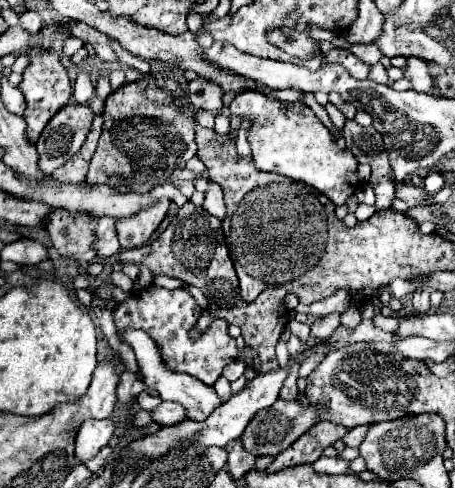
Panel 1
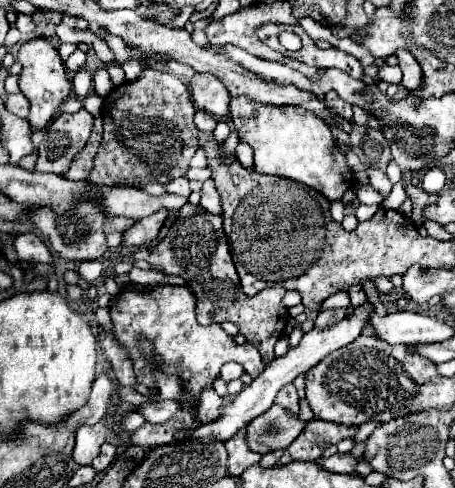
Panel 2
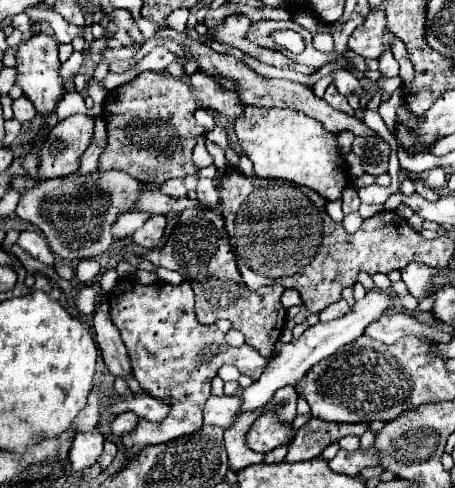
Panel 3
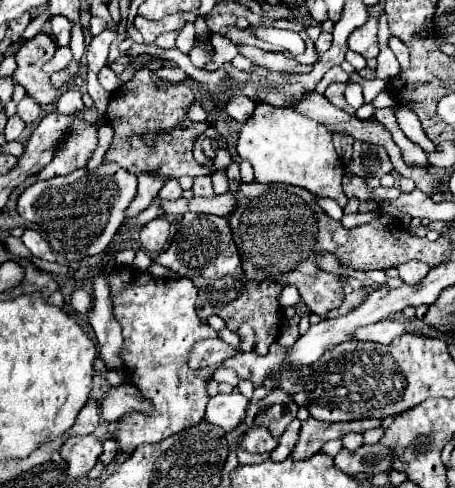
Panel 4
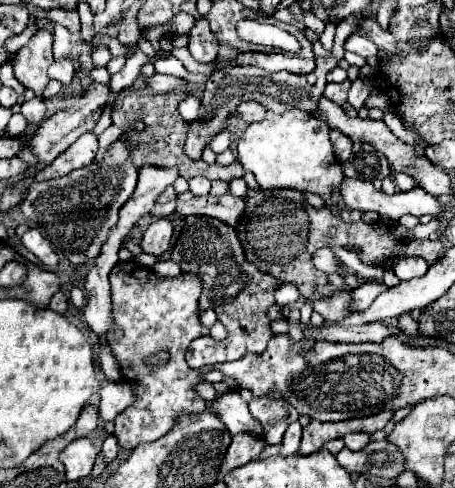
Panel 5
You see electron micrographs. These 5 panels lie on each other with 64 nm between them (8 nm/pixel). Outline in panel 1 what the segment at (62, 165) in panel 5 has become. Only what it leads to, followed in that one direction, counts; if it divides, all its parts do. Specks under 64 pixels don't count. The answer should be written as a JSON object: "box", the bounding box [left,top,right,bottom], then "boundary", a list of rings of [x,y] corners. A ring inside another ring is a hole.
{"box":[36,104,92,174],"boundary":[[[66,104],[52,116],[36,142],[36,150],[40,154],[38,166],[42,172],[52,174],[80,150],[86,134],[90,132],[92,118],[92,108],[80,104]]]}

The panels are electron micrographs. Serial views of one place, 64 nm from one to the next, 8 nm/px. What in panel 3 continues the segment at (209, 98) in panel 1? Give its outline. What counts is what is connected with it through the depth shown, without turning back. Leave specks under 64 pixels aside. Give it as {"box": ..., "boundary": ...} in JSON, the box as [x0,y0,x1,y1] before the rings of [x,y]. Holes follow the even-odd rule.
{"box":[190,72,242,118],"boundary":[[[196,72],[190,76],[190,86],[192,86],[200,106],[210,108],[210,110],[230,116],[230,118],[240,116],[242,102],[238,98],[238,94],[232,90],[220,88],[212,76],[208,76],[204,72]]]}

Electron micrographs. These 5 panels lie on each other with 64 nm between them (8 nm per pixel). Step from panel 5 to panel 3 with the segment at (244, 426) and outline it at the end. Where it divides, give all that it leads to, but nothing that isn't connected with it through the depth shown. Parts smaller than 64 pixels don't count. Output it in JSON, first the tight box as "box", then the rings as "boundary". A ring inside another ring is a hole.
{"box":[204,396,242,428],"boundary":[[[210,396],[204,406],[204,424],[214,424],[220,428],[228,428],[236,418],[236,412],[242,404],[240,396]]]}

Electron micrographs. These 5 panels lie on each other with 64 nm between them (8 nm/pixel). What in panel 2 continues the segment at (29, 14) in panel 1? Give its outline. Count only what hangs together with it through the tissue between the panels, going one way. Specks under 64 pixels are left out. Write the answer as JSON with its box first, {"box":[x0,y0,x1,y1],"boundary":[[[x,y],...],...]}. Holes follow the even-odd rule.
{"box":[16,14,36,34],"boundary":[[[18,14],[18,20],[16,20],[16,28],[22,32],[22,34],[32,34],[32,32],[36,32],[36,22],[34,22],[34,18],[32,16],[28,16],[28,14]]]}

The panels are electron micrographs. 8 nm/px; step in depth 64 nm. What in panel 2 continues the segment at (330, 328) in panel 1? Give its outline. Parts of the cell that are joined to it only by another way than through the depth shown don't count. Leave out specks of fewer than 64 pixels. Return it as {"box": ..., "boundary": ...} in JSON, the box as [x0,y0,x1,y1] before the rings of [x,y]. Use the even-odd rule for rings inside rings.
{"box":[314,310,346,330],"boundary":[[[334,310],[334,312],[320,312],[320,314],[316,316],[314,324],[316,324],[318,328],[326,330],[326,328],[330,328],[332,324],[340,322],[340,320],[344,318],[344,314],[346,314],[346,310]]]}

